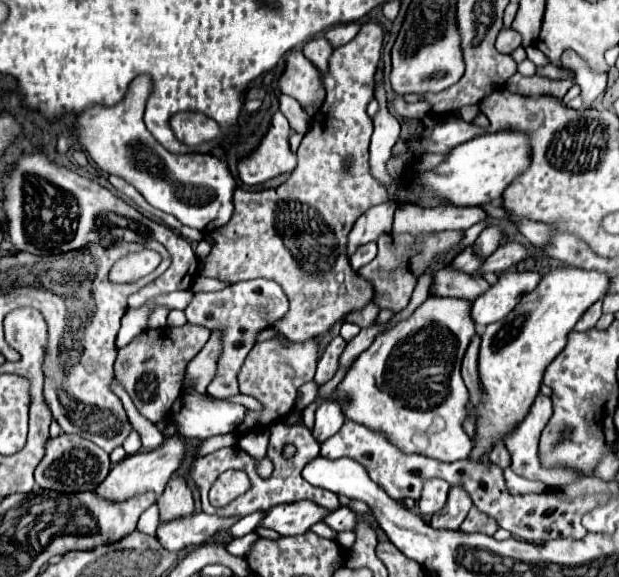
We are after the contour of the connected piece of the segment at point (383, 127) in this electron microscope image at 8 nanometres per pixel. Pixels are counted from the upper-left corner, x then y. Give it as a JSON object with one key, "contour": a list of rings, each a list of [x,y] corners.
{"contour":[[[382,81],[377,85],[375,90],[375,99],[379,101],[379,111],[373,117],[375,123],[375,131],[371,137],[371,157],[369,157],[369,165],[371,165],[371,175],[385,187],[391,187],[393,177],[387,173],[387,161],[391,157],[391,149],[399,139],[399,119],[387,109],[387,98],[385,83]]]}

